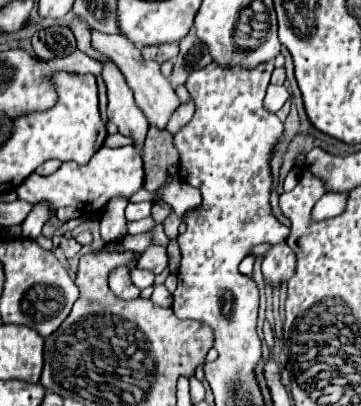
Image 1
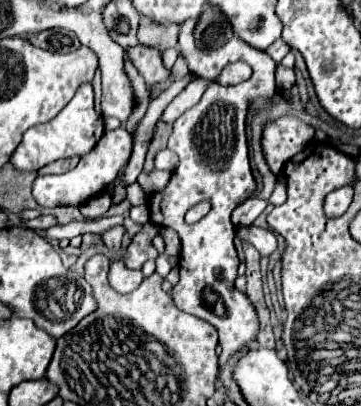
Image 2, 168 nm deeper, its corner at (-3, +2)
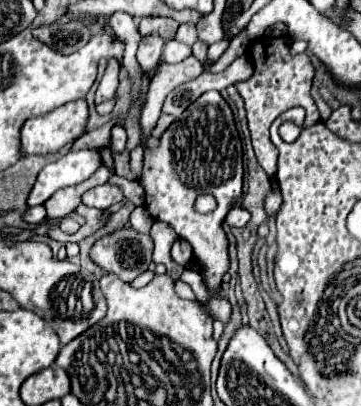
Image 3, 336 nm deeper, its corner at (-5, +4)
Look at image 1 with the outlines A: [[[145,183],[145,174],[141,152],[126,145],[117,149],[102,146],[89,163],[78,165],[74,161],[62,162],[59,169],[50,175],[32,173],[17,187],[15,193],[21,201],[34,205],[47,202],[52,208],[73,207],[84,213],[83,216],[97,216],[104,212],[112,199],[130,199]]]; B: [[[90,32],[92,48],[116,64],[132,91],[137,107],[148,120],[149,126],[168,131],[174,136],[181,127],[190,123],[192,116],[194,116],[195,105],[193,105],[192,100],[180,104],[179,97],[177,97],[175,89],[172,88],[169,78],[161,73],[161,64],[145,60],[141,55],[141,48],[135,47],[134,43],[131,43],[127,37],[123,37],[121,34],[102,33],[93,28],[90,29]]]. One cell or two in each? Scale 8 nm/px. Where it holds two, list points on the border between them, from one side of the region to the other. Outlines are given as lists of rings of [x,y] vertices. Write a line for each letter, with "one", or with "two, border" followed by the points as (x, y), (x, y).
A: one
B: two, border (181, 104), (172, 112), (165, 130)

